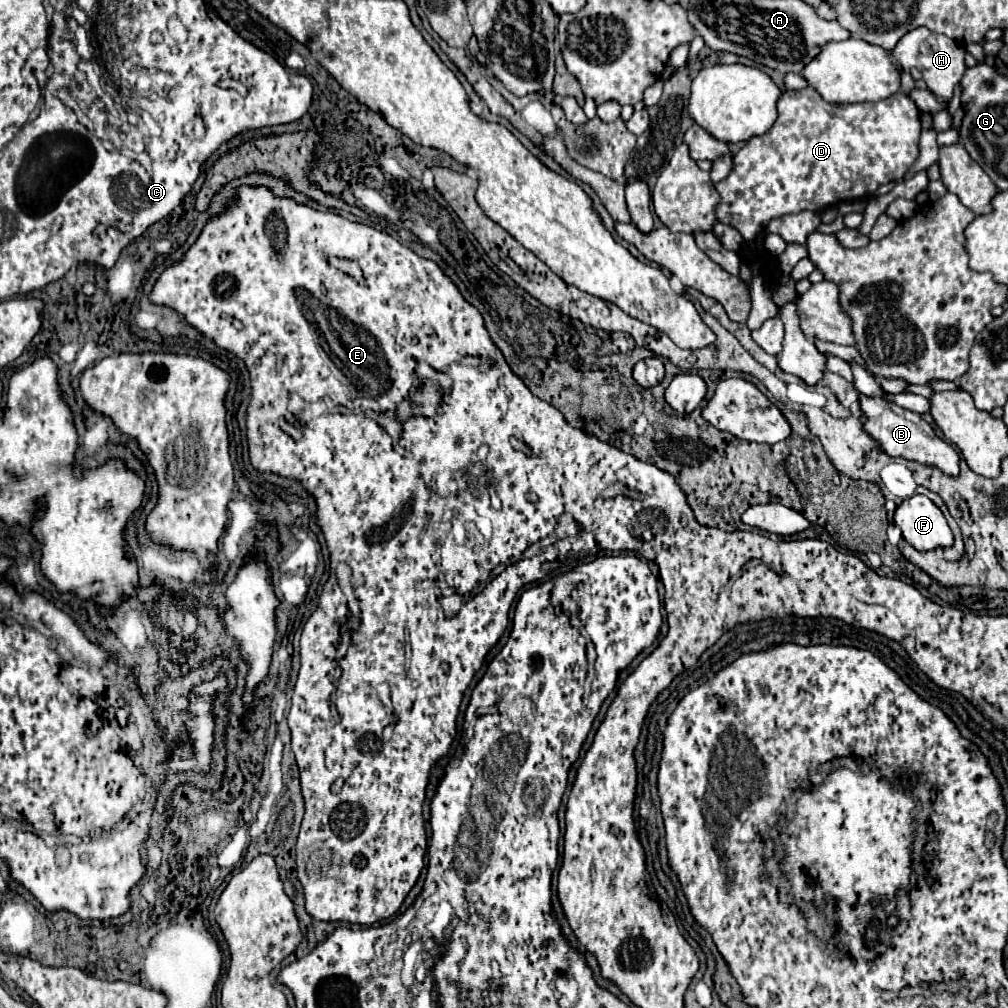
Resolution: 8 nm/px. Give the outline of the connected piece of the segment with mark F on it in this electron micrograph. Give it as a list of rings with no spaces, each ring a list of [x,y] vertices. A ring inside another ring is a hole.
[[[913,495],[909,499],[905,499],[897,511],[895,511],[895,525],[901,529],[903,539],[913,545],[917,551],[931,551],[935,547],[949,547],[953,545],[953,533],[947,525],[945,515],[941,513],[941,509],[925,495]]]

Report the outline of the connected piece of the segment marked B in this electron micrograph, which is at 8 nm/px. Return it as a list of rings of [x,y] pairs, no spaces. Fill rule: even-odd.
[[[859,395],[861,409],[867,417],[865,429],[871,433],[871,437],[881,445],[881,449],[891,455],[891,457],[905,457],[913,459],[919,463],[929,463],[939,467],[947,475],[957,475],[959,473],[959,455],[957,451],[945,443],[939,441],[927,421],[921,419],[919,413],[907,411],[903,407],[897,407],[895,403],[889,403],[885,397],[863,397]]]

